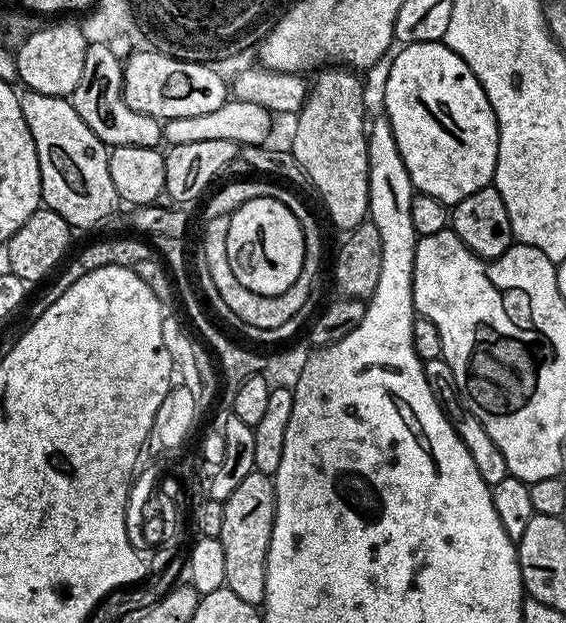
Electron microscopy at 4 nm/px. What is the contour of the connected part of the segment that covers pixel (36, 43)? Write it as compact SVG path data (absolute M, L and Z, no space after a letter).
M54 21L49 25L43 25L32 33L32 37L28 37L28 41L24 41L24 45L20 45L16 52L16 75L20 80L23 79L29 90L36 93L44 93L45 95L61 95L63 97L73 96L76 85L80 85L80 73L84 73L84 57L86 56L86 48L88 46L81 26L75 23L62 23L66 21Z

